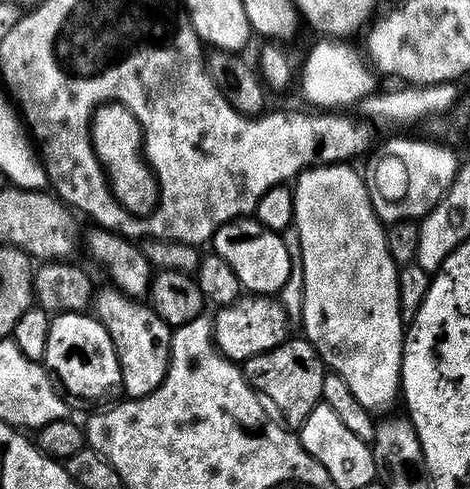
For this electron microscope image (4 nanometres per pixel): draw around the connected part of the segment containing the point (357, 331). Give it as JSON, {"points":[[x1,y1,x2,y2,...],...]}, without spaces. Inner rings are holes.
{"points":[[316,165,302,171,294,180,293,190,295,192,295,221,293,228,300,237,301,265,304,269,303,285,303,310,301,324,303,323,302,334,317,349,317,353,322,357,324,364,332,372,335,372,349,385,353,396,370,413,383,411,386,407,391,407,401,395,401,365,403,364,403,337,405,334,405,320,403,314,399,311,399,298,397,297,397,277,399,276,399,267,393,257,390,256,389,245,387,244,387,232,384,224,379,222,375,216,375,210,371,204,371,194,367,188,366,178,362,174,351,168,351,165]]}

